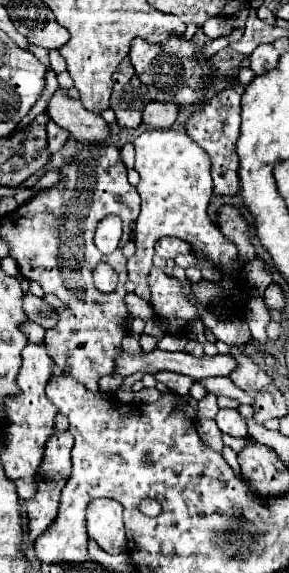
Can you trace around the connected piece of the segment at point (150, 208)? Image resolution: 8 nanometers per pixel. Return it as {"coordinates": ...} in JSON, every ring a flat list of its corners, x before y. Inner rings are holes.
{"coordinates":[[150,129,136,137,136,171,140,173,140,183,136,185,142,197,142,211,136,219,134,243,136,253,128,259,128,279,136,285,134,293,144,301,150,301,148,273,152,269,154,243,164,237,180,237,190,243,198,253,210,255,216,267,228,269,236,261,236,247,230,241,224,241,224,235,218,233,216,225,210,221,206,207,212,195,212,177,208,155,186,135,176,131]]}

